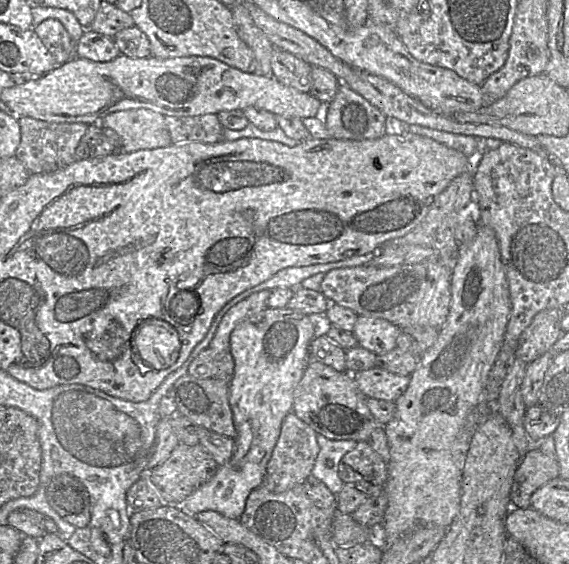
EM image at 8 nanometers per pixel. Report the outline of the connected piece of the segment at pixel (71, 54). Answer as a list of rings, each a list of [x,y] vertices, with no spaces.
[[[46,19],[34,28],[34,32],[53,55],[57,65],[75,57],[75,42],[59,20]]]

